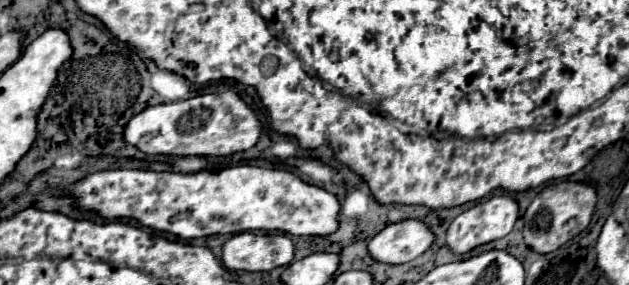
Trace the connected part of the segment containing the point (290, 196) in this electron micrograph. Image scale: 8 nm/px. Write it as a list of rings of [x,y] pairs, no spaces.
[[[234,166],[220,172],[196,172],[196,174],[176,174],[176,172],[150,172],[150,170],[102,170],[94,172],[76,184],[72,184],[68,194],[78,198],[82,210],[96,210],[104,218],[134,218],[142,226],[158,232],[170,232],[174,236],[192,240],[212,234],[240,234],[252,230],[280,230],[294,236],[328,236],[340,228],[340,202],[334,194],[320,186],[312,186],[300,180],[288,170],[258,168],[258,166]]]

